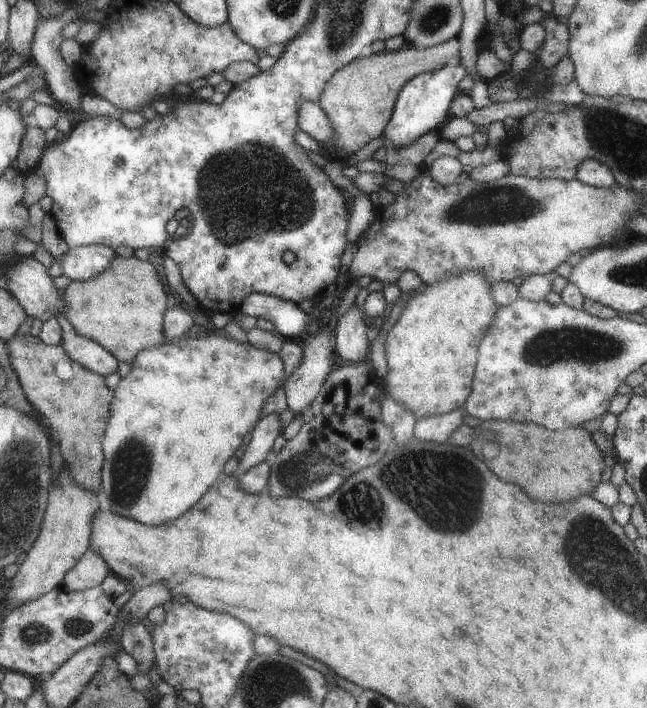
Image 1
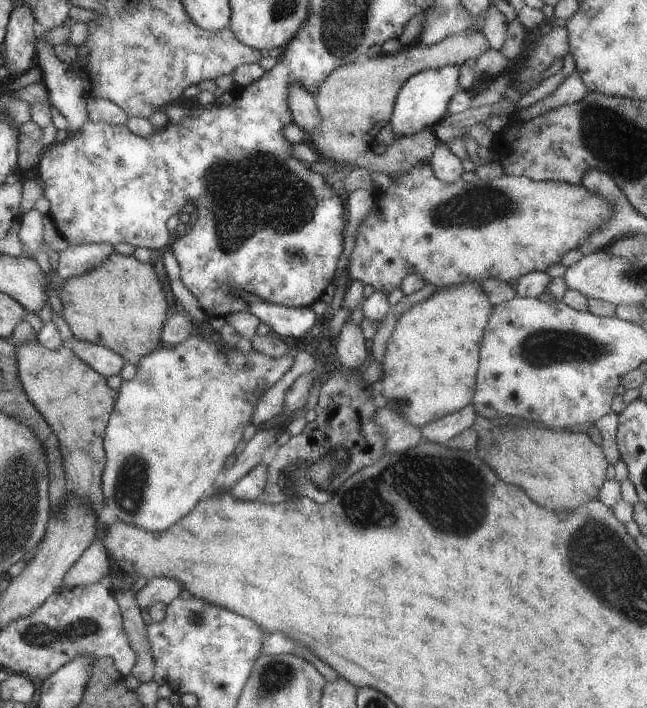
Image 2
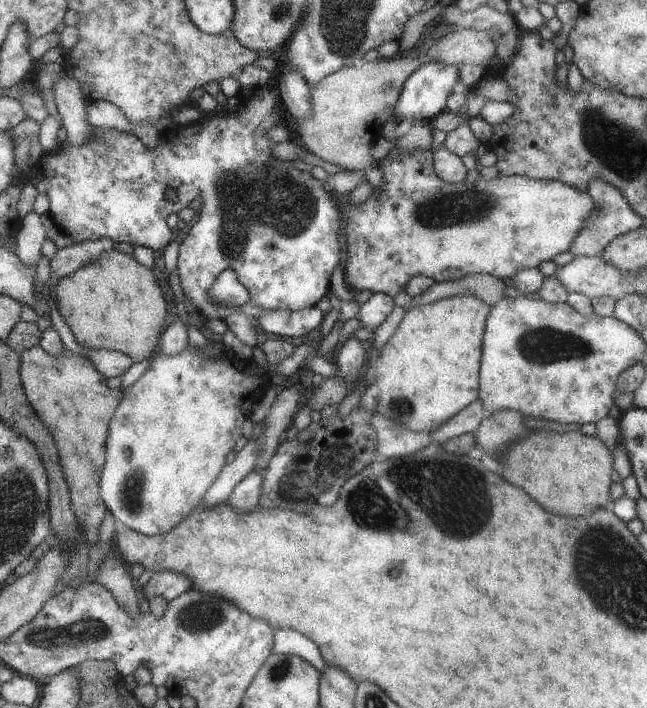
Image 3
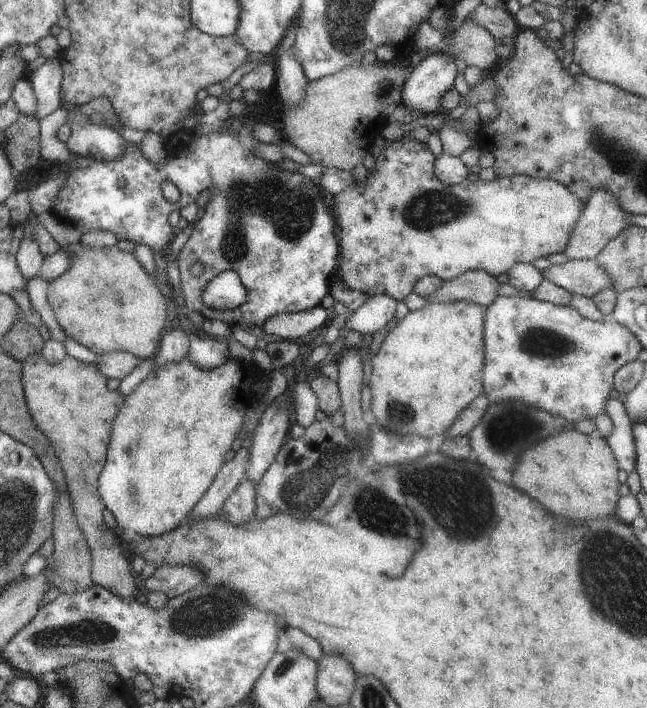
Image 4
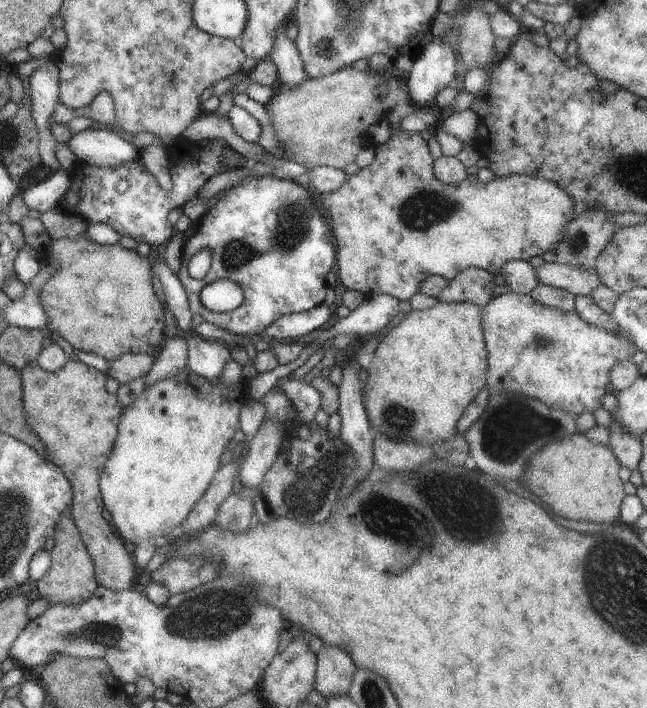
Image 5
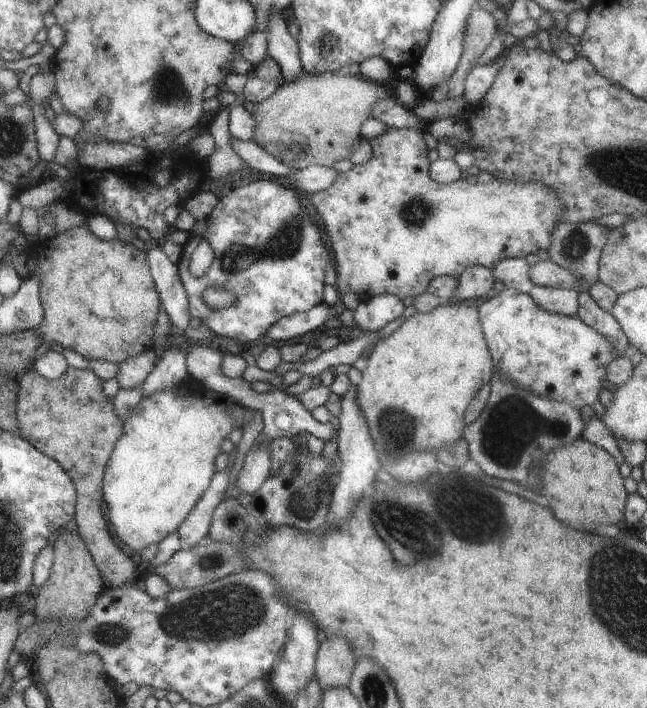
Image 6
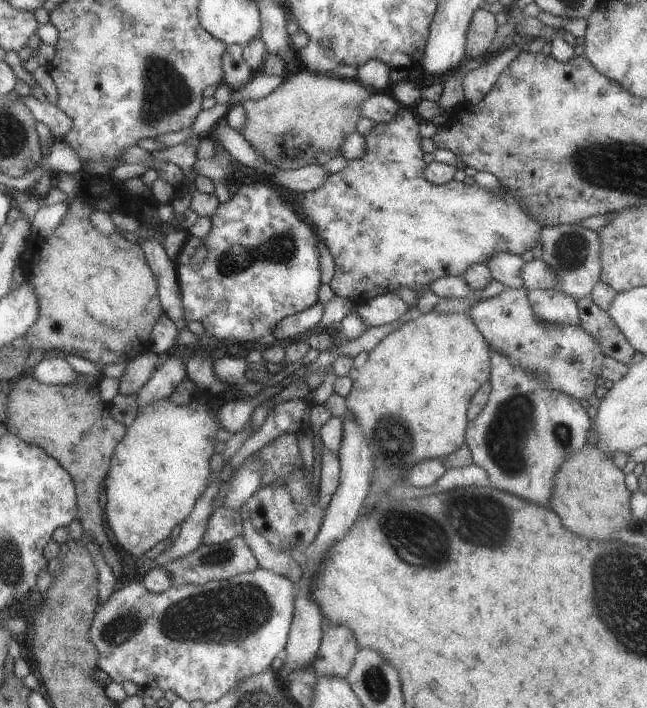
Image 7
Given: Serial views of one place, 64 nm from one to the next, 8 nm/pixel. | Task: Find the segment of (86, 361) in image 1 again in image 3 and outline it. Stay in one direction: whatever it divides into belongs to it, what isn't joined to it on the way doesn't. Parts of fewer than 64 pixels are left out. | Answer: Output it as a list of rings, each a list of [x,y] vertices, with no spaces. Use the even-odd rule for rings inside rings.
[[[83,346],[79,349],[83,351],[84,357],[89,360],[91,366],[106,379],[121,376],[133,363],[133,360],[122,352]]]

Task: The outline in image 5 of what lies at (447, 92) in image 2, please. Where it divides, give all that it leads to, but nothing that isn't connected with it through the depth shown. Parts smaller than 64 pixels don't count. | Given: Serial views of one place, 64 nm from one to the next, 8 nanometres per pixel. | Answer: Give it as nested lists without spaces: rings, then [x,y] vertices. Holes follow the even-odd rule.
[[[435,36],[409,68],[406,96],[413,106],[431,107],[435,96],[454,81],[457,57],[445,38]]]

